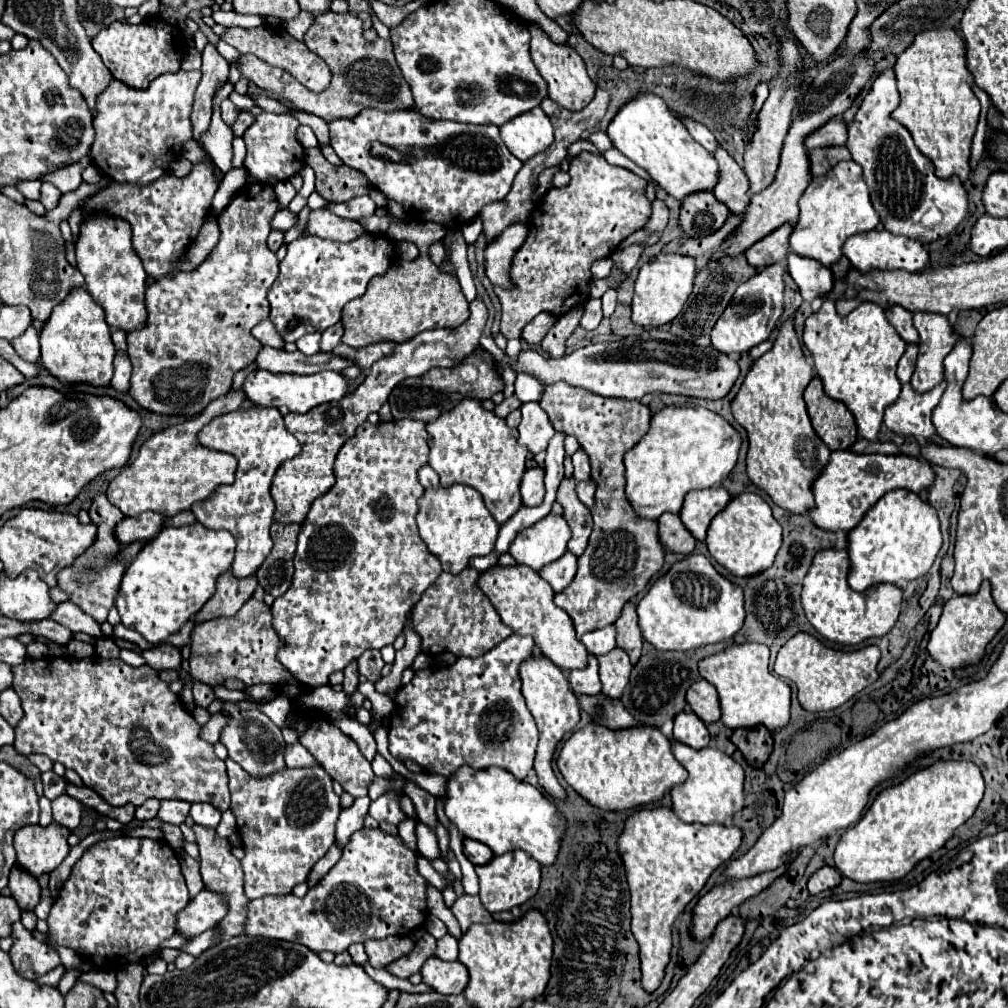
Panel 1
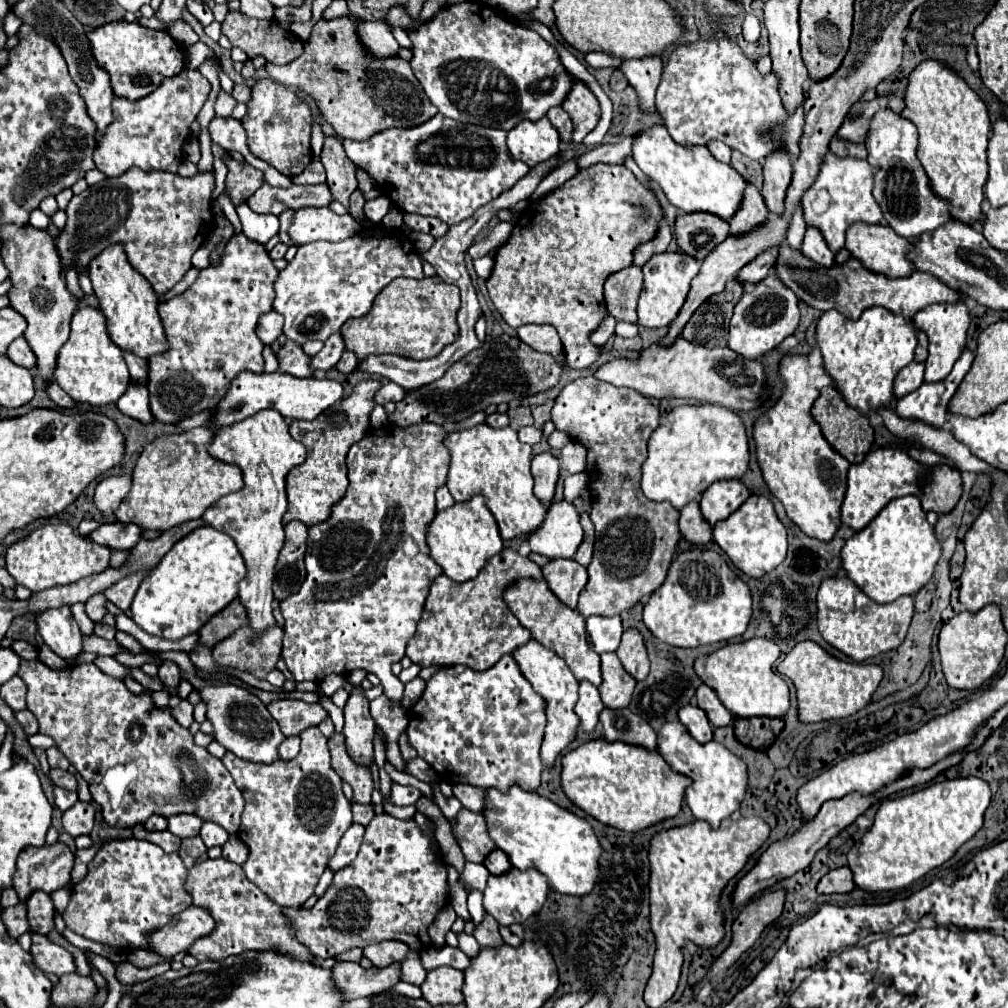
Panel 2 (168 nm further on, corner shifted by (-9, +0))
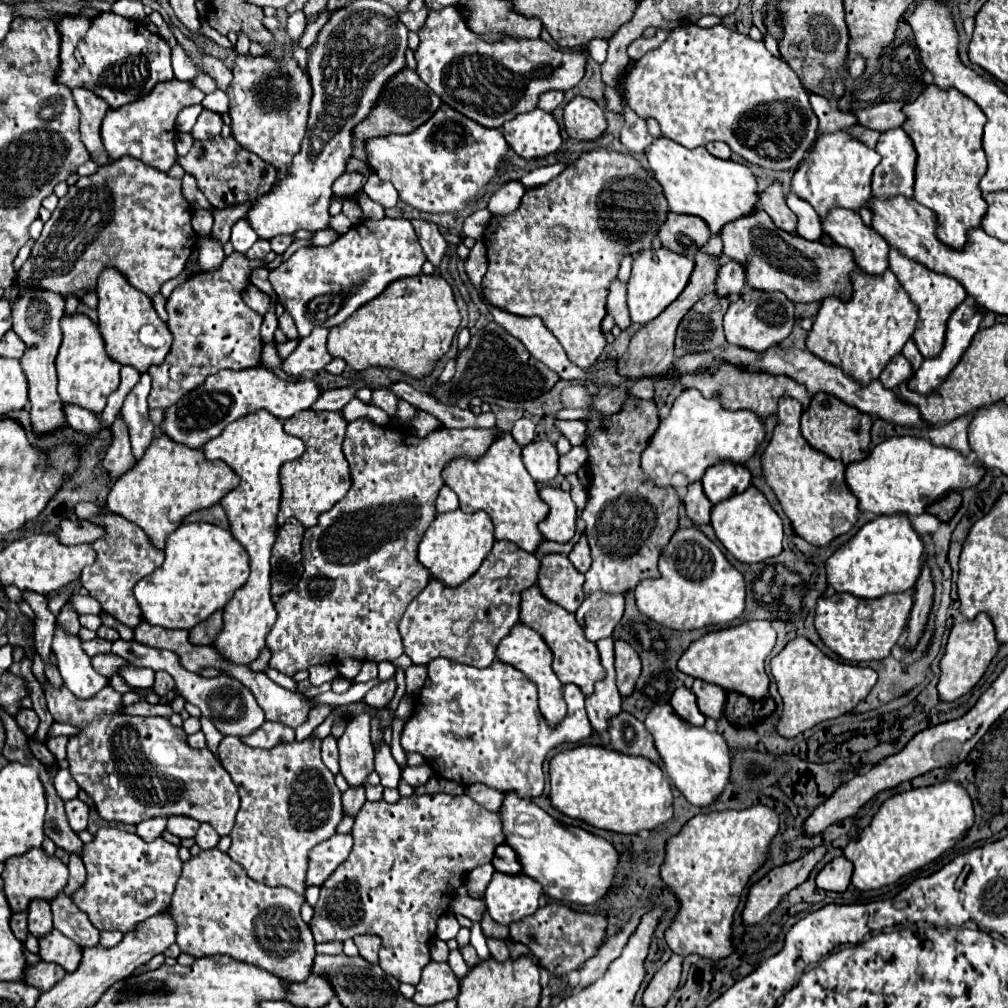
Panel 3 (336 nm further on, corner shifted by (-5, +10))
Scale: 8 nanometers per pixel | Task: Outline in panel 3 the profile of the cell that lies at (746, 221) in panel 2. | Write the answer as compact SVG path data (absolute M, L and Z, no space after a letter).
M762 209L724 225L720 237L724 243L724 255L746 267L748 287L760 291L782 291L794 303L822 301L826 297L840 297L842 301L848 301L852 297L850 275L858 269L858 265L852 251L846 247L826 247L818 241L812 243L794 233L784 233Z

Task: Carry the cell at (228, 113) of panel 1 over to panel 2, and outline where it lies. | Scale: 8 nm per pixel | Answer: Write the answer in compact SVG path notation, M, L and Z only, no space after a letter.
M220 91L218 93L218 99L214 103L214 111L216 111L218 117L228 117L230 111L234 109L234 105L236 105L236 101L226 91Z

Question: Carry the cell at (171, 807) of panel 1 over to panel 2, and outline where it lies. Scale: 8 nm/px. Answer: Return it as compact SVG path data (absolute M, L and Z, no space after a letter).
M174 815L168 819L168 831L180 839L196 837L200 833L202 819L196 815Z

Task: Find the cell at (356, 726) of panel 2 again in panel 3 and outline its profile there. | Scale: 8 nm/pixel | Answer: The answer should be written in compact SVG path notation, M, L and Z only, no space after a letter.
M364 712L348 719L346 729L342 737L338 739L338 751L340 751L340 773L346 777L348 785L364 785L366 777L374 771L374 747L370 739L370 716Z

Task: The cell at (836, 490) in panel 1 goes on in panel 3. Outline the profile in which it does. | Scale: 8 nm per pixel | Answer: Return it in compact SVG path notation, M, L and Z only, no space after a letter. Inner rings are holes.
M890 437L876 445L870 451L870 457L846 465L846 483L852 495L858 499L858 511L870 511L874 515L896 511L918 515L926 509L926 513L938 517L940 521L950 521L954 517L962 503L958 491L976 485L982 475L982 463L966 463L966 457L962 457L960 453L946 447L936 447L928 439L918 437ZM932 501L936 503L930 505Z

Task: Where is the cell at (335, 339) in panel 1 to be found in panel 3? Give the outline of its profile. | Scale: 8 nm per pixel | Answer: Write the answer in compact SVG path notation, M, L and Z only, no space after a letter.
M314 329L308 337L300 339L300 345L296 351L284 361L282 369L288 375L304 375L306 371L320 371L322 367L332 361L332 355L326 349L326 337L328 329Z

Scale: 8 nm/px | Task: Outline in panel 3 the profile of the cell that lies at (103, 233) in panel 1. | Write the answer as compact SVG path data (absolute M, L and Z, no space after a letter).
M114 267L102 269L96 285L96 295L98 295L98 325L108 355L122 365L136 367L138 371L146 371L150 365L160 365L172 345L172 333L154 311L152 299L148 299L144 293L132 287L128 279Z

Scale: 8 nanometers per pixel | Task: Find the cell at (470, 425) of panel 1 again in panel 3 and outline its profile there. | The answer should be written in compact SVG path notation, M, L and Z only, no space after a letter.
M498 431L496 439L488 447L488 453L484 453L480 459L470 459L470 457L452 459L444 467L442 477L444 483L458 495L462 511L472 513L484 509L492 517L496 539L512 541L520 549L534 553L534 549L542 541L538 523L548 515L548 505L540 499L536 481L526 471L520 451L522 449L514 441L512 433Z

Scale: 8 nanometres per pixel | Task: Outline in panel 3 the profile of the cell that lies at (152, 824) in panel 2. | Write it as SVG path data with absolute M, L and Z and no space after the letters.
M152 817L146 821L140 821L136 825L136 833L144 839L144 841L154 841L156 837L162 835L162 831L166 829L166 819L164 817Z

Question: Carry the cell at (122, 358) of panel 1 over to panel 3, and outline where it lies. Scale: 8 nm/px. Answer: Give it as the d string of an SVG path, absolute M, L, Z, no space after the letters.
M142 373L138 385L126 395L120 409L120 417L126 421L132 441L132 453L136 461L144 455L144 447L150 445L154 437L154 423L148 415L148 393L150 393L150 375Z

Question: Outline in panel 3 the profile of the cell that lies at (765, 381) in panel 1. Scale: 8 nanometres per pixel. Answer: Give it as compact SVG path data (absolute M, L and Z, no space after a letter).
M782 397L776 411L776 427L772 439L762 453L762 473L776 493L784 513L792 521L794 531L812 545L828 545L834 537L848 533L858 517L858 501L852 497L844 481L844 463L832 459L808 445L800 431L802 403Z

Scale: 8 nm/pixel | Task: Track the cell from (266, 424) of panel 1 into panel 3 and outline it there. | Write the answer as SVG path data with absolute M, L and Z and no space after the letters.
M260 409L258 413L244 415L230 423L218 437L210 439L202 451L208 459L226 461L240 477L240 485L226 493L220 505L228 515L234 539L250 555L252 571L248 581L236 589L234 597L224 607L224 627L212 645L230 661L248 665L258 657L266 643L266 635L276 621L276 609L270 599L270 551L278 535L276 513L282 499L278 473L286 461L294 461L304 453L304 443L302 439L288 435L278 417Z

